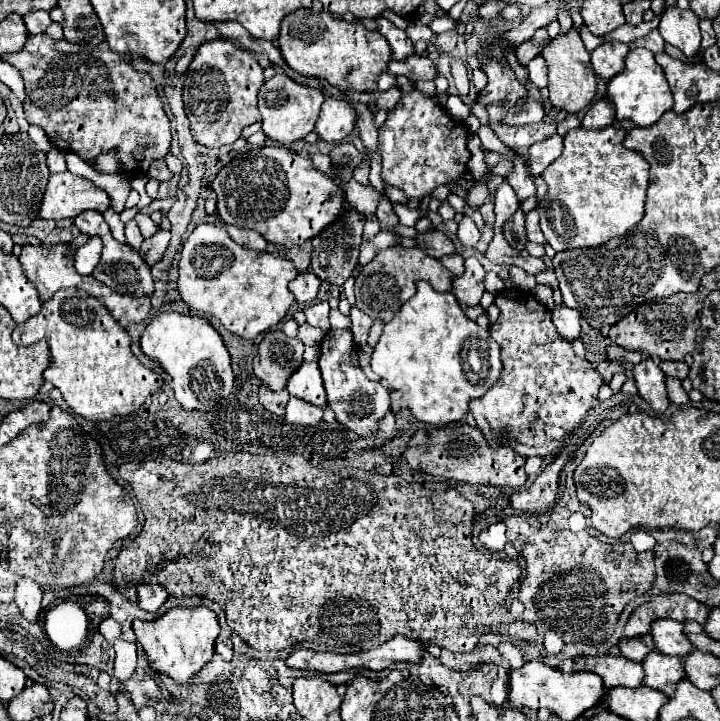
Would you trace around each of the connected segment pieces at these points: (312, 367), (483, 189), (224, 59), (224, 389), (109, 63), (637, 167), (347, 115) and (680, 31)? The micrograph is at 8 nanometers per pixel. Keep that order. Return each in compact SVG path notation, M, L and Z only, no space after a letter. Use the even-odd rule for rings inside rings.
M303 362L303 366L291 376L291 382L287 382L287 392L319 408L327 408L327 394L317 362Z
M478 183L477 186L473 187L468 196L468 203L471 207L479 208L489 198L489 190L485 184Z
M221 38L205 42L193 58L185 80L185 88L191 90L191 108L185 108L185 112L189 116L195 142L207 148L221 148L225 144L233 144L245 126L259 122L261 114L257 110L257 92L261 84L263 68L251 52Z
M163 312L155 316L141 334L141 350L159 362L171 376L177 402L185 410L205 410L211 404L229 398L235 382L229 352L219 332L199 316Z
M37 34L37 36L29 36L29 38L27 38L27 46L25 46L23 52L7 54L7 58L3 58L3 60L7 60L9 64L13 64L13 66L21 72L21 76L23 76L23 80L25 80L25 92L27 92L27 96L25 96L25 100L23 100L23 108L25 108L25 114L31 114L31 116L25 116L27 122L29 122L29 124L35 124L35 126L41 126L41 128L45 130L45 134L49 136L51 144L57 146L59 150L73 152L73 154L77 154L81 160L85 160L87 164L93 164L93 160L95 160L99 154L105 154L105 152L115 150L119 162L121 162L121 172L123 172L123 174L129 174L131 178L133 178L133 176L147 176L151 162L153 162L153 160L163 160L163 158L169 154L169 148L171 148L169 118L167 118L167 114L163 112L163 102L161 102L161 98L159 98L159 94L157 94L157 84L153 82L153 78L151 78L147 72L137 72L129 62L121 60L121 56L115 54L105 42L101 42L101 44L95 46L95 48L89 48L89 46L71 44L71 42L67 42L67 40L51 40L51 38L47 38L45 34ZM37 110L41 110L43 116L39 116Z
M607 126L601 130L585 130L575 128L569 130L565 136L563 154L553 160L541 178L547 184L547 192L537 206L539 212L539 226L555 252L567 248L591 248L609 242L615 236L627 234L629 228L637 226L645 216L645 196L649 186L649 166L647 160L633 150L627 150L621 142L625 138L625 130L617 130L615 126Z
M327 98L315 122L315 132L325 142L341 142L355 128L355 112L345 100Z
M673 6L665 10L659 22L659 34L663 40L675 48L679 48L689 60L701 48L701 32L699 32L699 18L691 14L691 10L681 10Z

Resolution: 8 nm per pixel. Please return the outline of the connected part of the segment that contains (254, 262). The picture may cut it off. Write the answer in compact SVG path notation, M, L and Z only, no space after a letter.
M199 224L181 250L179 260L179 280L177 290L183 302L201 316L217 318L231 334L237 334L245 340L255 340L261 332L277 326L287 312L291 310L295 298L291 298L289 282L297 276L293 264L285 258L277 258L273 254L259 254L257 250L243 250L237 242L229 238L229 234L215 224Z

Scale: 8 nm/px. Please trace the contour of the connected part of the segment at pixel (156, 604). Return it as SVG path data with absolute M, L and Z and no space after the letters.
M139 584L137 586L139 608L145 612L155 612L167 600L167 592L159 584Z

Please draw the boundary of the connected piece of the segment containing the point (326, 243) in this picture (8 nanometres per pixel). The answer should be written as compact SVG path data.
M347 202L347 214L343 216L343 222L335 222L335 226L331 226L331 230L325 230L323 234L319 234L319 238L313 238L313 258L311 258L311 270L317 278L321 278L323 282L335 284L335 286L343 286L347 282L347 278L353 274L355 266L359 264L359 248L363 242L363 224L365 224L365 216L359 214L349 202Z

